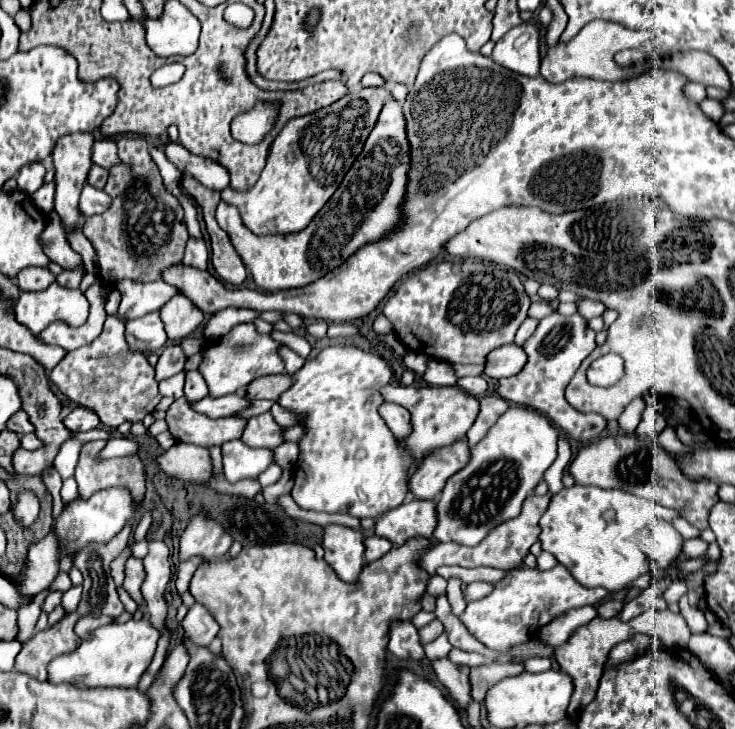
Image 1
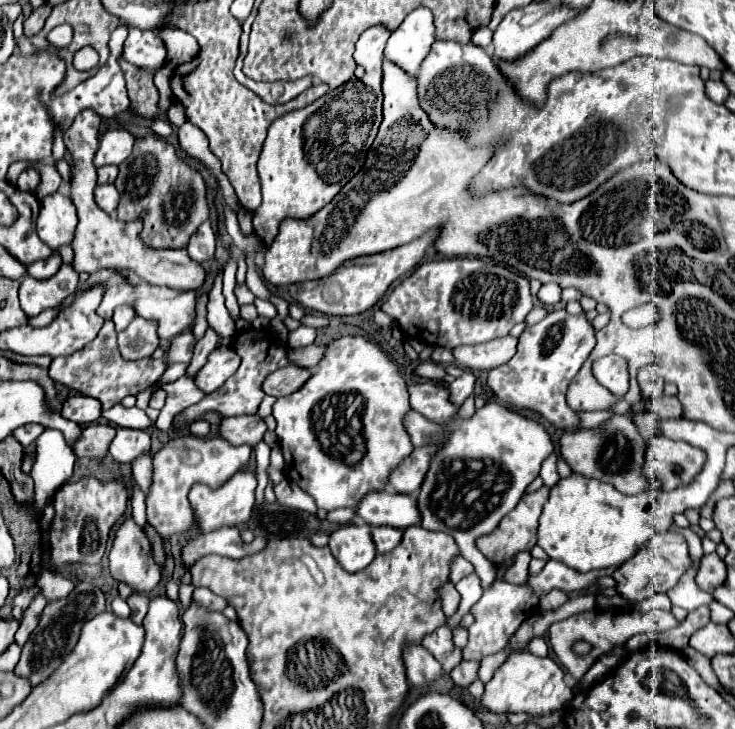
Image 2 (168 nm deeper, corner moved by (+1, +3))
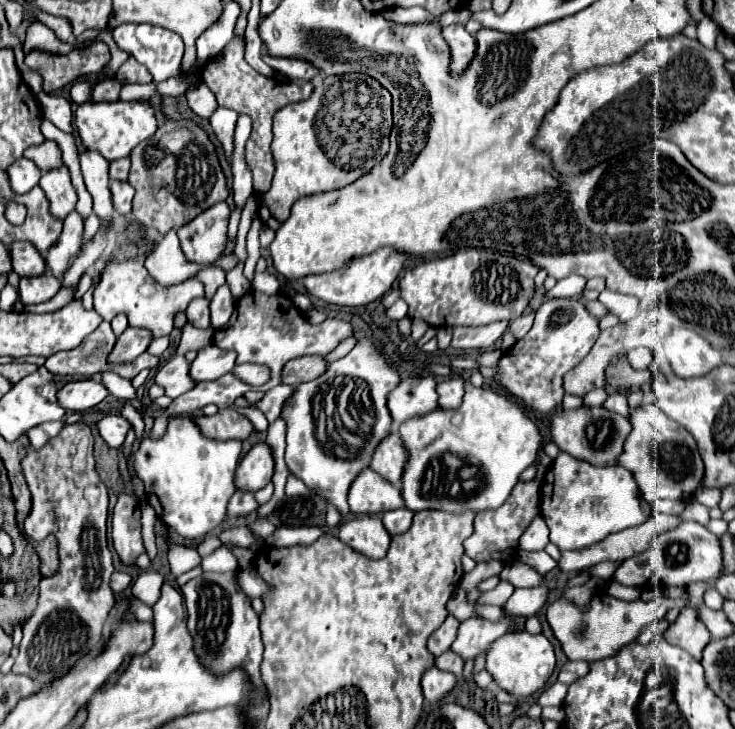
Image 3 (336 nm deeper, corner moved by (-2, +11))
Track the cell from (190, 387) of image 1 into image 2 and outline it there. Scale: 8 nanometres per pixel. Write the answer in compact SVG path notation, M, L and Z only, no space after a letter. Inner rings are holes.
M208 329L208 331L206 331L206 335L196 343L194 357L192 357L190 367L188 367L188 375L190 375L190 377L194 377L194 375L196 375L196 373L206 365L208 355L218 347L220 339L222 339L222 337L220 337L214 329Z

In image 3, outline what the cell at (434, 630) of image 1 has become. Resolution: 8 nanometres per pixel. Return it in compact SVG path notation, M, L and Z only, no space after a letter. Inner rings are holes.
M449 615L449 617L443 621L443 625L441 625L435 633L431 633L431 637L429 637L429 641L427 641L427 649L429 649L435 657L439 657L441 653L449 651L451 643L453 643L455 637L457 637L457 629L459 629L459 621L457 621L453 615Z

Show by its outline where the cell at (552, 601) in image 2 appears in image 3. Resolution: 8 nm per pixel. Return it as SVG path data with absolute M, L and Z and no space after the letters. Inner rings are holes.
M517 561L503 569L503 577L513 583L513 587L539 587L543 583L543 575L539 575L533 567Z

